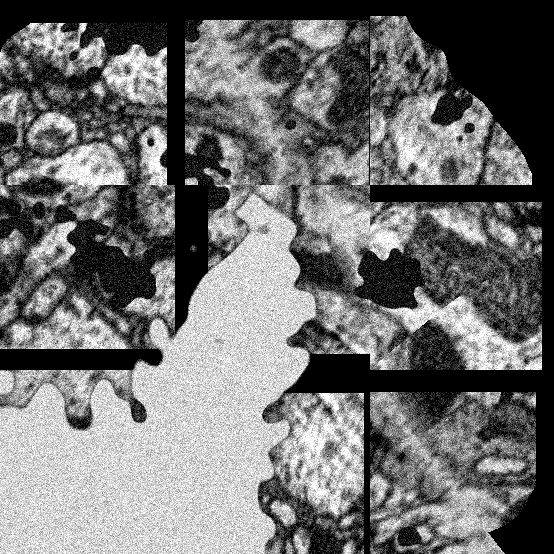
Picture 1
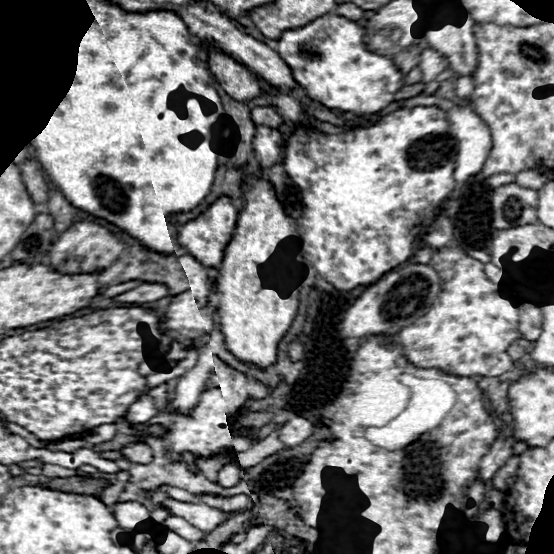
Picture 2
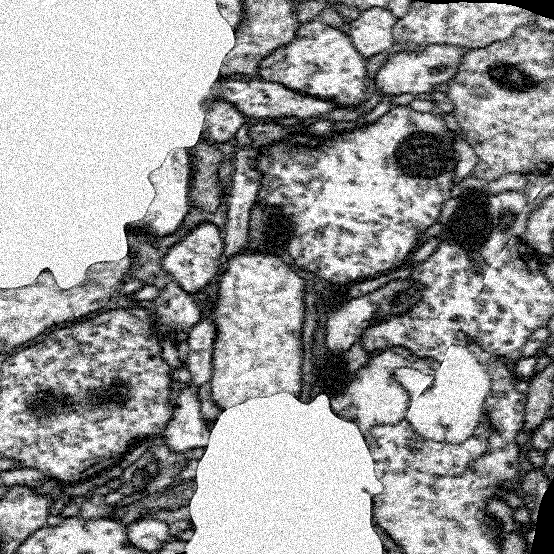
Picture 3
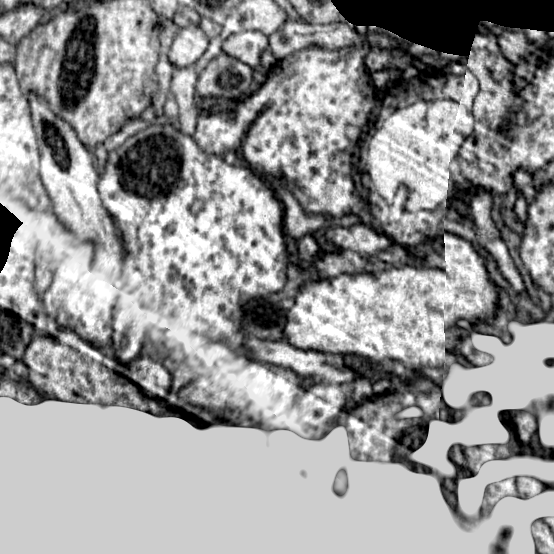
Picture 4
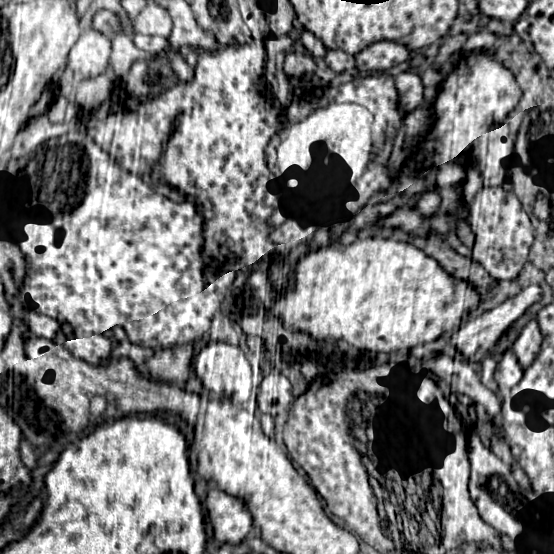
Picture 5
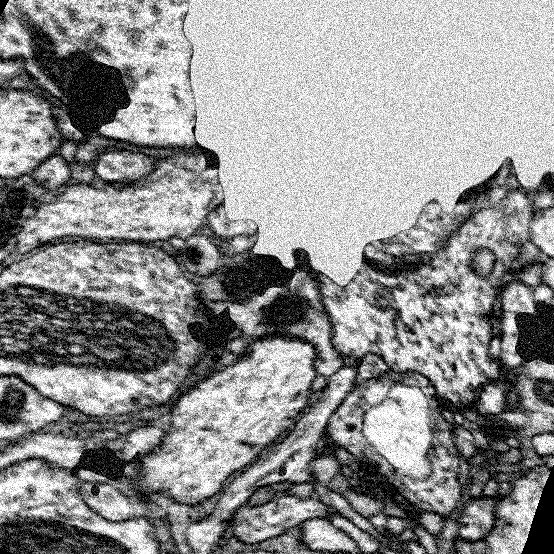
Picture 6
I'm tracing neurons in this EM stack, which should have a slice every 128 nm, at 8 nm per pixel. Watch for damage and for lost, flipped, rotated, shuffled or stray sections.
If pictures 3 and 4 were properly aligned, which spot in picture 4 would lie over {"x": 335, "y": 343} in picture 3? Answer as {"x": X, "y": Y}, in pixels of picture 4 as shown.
{"x": 351, "y": 242}

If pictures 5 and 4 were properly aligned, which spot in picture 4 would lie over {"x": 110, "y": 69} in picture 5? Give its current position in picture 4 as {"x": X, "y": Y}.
{"x": 200, "y": 66}

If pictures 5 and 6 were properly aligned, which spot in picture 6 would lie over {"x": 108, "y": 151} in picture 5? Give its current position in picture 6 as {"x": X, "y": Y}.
{"x": 464, "y": 224}

